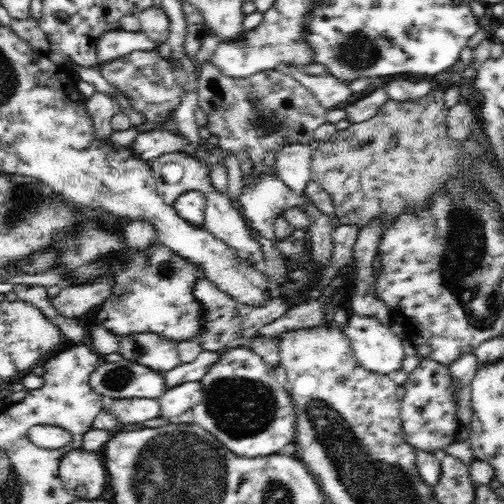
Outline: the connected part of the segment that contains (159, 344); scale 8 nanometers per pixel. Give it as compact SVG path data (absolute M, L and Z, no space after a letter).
M154 332L120 336L118 352L124 356L124 360L146 366L158 374L176 370L182 364L180 352L178 352L178 342L158 336Z

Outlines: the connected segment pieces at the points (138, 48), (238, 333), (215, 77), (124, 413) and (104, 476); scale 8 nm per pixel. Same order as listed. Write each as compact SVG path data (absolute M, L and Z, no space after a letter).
M116 30L116 32L104 34L98 40L98 60L112 62L112 60L128 56L132 52L144 52L144 50L148 52L148 50L156 50L156 48L158 48L158 44L142 32L132 34L132 32Z
M200 278L196 280L196 284L192 286L192 296L196 298L196 302L202 308L202 330L198 336L198 342L204 350L208 352L218 352L218 350L226 350L226 348L244 348L244 344L248 342L248 338L242 336L242 310L240 310L240 302L236 302L230 294L222 292L214 282Z
M208 58L198 70L198 108L206 114L206 128L216 136L222 156L236 156L244 178L276 176L276 154L288 144L308 144L314 130L326 124L326 112L314 94L292 76L278 70L248 78L230 78Z
M108 400L104 412L112 414L120 426L146 424L146 420L160 418L160 400Z
M84 448L70 450L60 458L60 478L68 494L74 494L74 498L80 498L80 500L100 500L102 490L108 486L108 470L102 460L102 454L88 452Z

